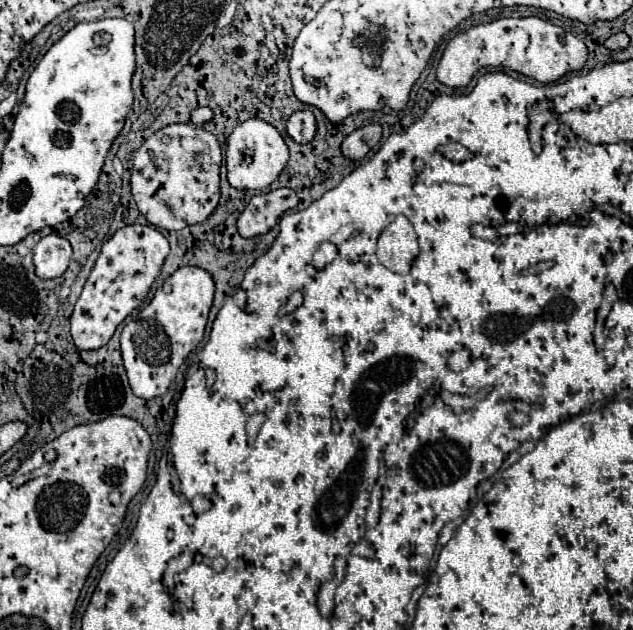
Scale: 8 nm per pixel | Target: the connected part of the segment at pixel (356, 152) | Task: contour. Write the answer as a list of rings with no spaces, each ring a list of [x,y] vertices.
[[[376,123],[366,125],[362,129],[356,129],[344,139],[342,155],[352,159],[352,161],[358,161],[380,141],[380,137],[382,137],[382,127]]]

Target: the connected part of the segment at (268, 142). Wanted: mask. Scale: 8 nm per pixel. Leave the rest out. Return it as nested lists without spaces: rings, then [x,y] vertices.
[[[248,119],[240,123],[226,143],[226,167],[228,183],[234,189],[268,189],[282,173],[288,161],[288,147],[274,125],[262,119]]]

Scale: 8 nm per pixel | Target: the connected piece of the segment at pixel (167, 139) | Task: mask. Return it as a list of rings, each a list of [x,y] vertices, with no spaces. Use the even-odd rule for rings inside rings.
[[[192,123],[168,125],[156,131],[134,155],[130,187],[140,213],[154,227],[166,231],[180,231],[188,225],[206,221],[214,213],[220,199],[220,161],[218,139]],[[196,153],[204,157],[198,165],[194,161]]]

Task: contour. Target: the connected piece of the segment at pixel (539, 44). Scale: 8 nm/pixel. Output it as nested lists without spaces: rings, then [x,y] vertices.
[[[538,17],[522,19],[496,19],[486,25],[472,27],[466,33],[456,35],[448,45],[438,65],[438,81],[464,89],[474,73],[482,67],[504,67],[532,77],[540,83],[554,83],[570,71],[580,71],[588,59],[588,49],[582,39]]]

